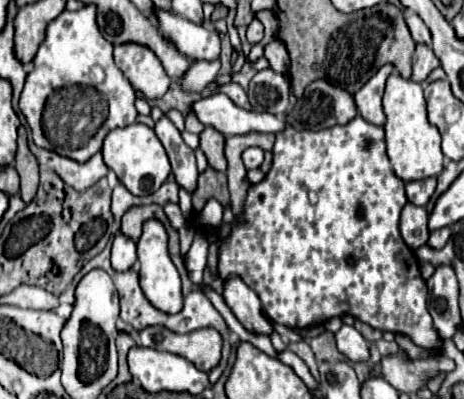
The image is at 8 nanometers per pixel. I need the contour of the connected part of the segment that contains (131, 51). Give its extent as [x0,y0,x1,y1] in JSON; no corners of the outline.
[115,45,171,99]

